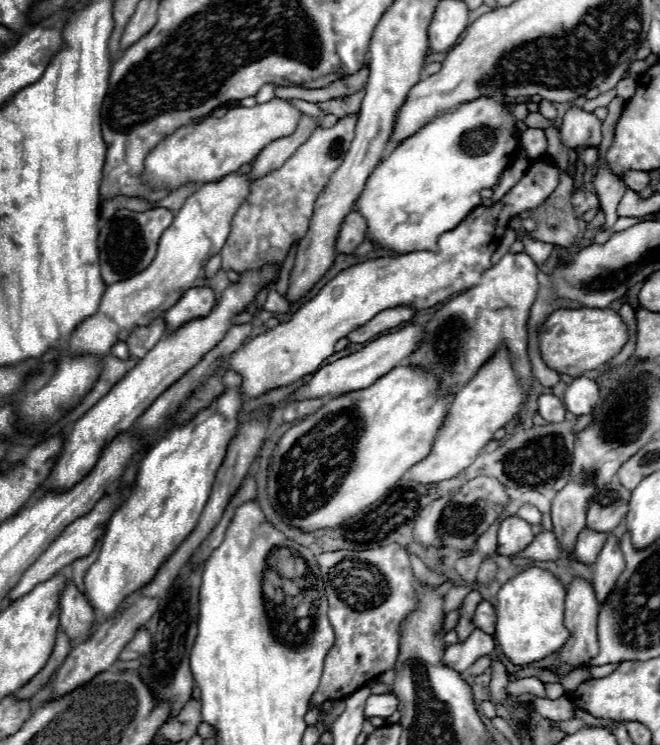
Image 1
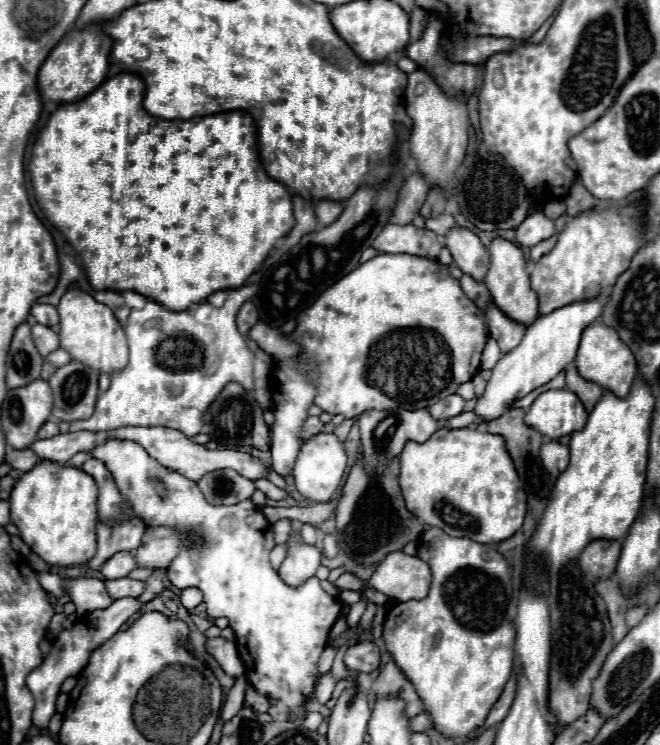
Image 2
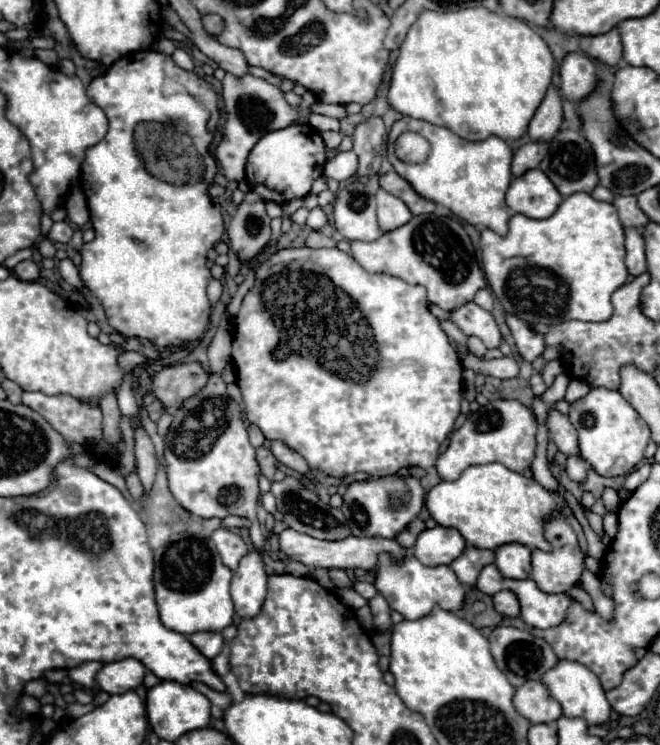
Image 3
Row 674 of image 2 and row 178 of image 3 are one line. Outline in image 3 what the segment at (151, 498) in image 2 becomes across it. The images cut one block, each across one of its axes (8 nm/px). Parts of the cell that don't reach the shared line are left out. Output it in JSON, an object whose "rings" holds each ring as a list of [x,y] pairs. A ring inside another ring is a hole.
{"rings":[[[298,124],[298,126],[288,126],[286,130],[276,130],[260,138],[260,142],[252,148],[248,162],[246,162],[246,182],[250,190],[254,190],[260,198],[272,200],[276,204],[286,204],[292,198],[304,198],[310,192],[310,186],[316,178],[322,176],[326,164],[326,146],[322,136],[308,124]]]}

